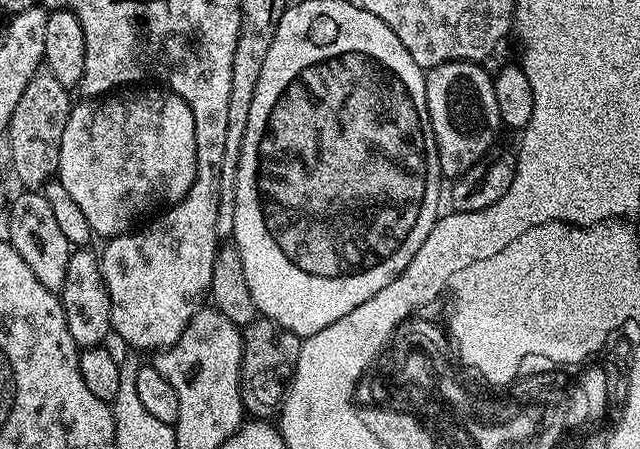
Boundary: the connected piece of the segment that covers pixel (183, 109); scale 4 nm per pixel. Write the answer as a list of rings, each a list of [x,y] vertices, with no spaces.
[[[146,85],[125,93],[111,93],[103,99],[86,97],[81,101],[71,106],[68,125],[64,125],[56,178],[80,205],[95,236],[108,240],[125,235],[135,226],[137,215],[149,216],[153,207],[165,209],[179,203],[192,189],[196,177],[196,121],[184,97],[158,85]]]

